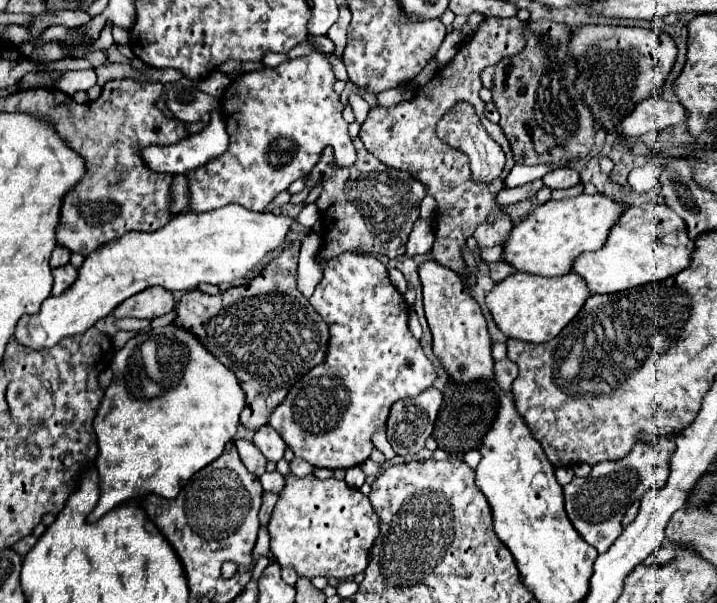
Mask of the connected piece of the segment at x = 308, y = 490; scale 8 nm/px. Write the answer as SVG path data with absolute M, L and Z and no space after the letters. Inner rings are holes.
M288 474L286 486L280 492L280 498L274 506L268 532L270 532L270 550L280 566L290 566L296 570L298 576L304 578L324 576L344 580L348 576L356 576L366 570L370 562L370 550L380 534L380 522L374 508L370 506L370 500L358 488L348 486L344 480L336 478L318 480L312 474L306 478L298 478L294 474Z

